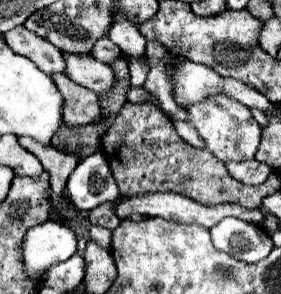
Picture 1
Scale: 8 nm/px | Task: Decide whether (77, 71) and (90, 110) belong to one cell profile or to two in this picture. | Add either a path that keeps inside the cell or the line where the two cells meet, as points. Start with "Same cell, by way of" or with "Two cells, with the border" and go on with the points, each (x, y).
Two cells, with the border (65, 73), (71, 80), (73, 80), (73, 82), (80, 84), (82, 87), (88, 88), (90, 91), (96, 92), (98, 95)

